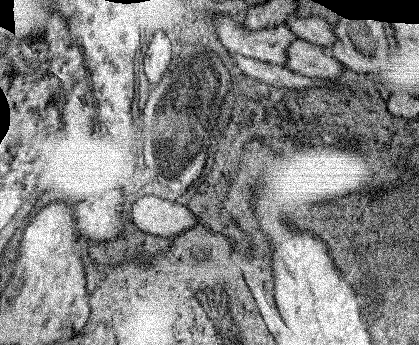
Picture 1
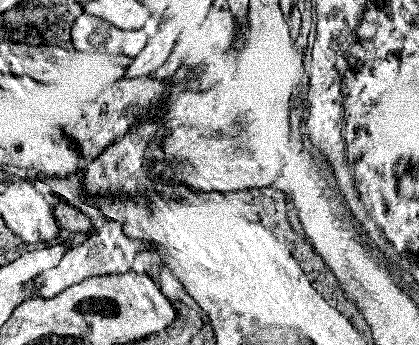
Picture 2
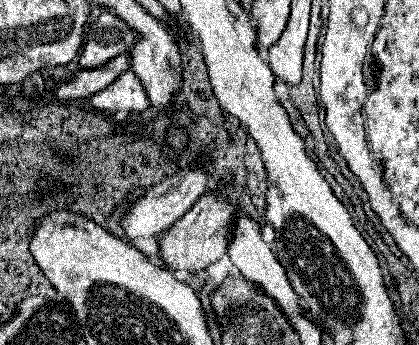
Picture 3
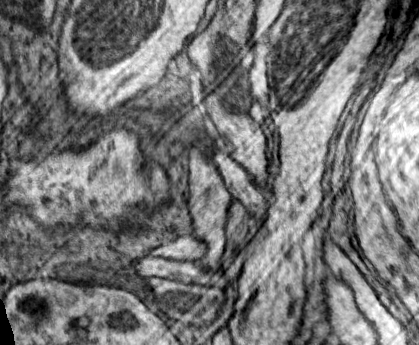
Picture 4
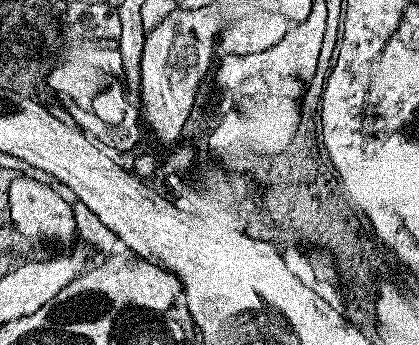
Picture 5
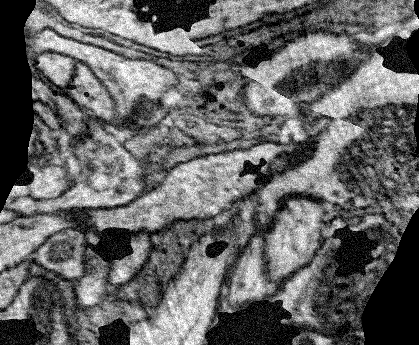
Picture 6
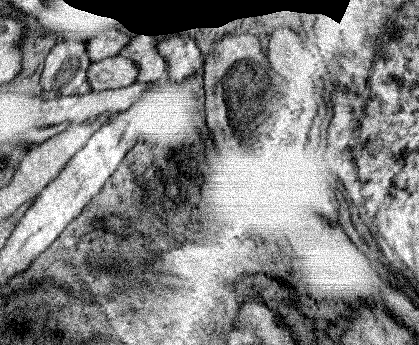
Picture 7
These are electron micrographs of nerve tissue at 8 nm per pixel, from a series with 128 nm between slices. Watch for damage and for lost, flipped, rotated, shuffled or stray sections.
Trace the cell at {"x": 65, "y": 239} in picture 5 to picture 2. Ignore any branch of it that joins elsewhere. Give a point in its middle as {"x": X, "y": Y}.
{"x": 30, "y": 215}

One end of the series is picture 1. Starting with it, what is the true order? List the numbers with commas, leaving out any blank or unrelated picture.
1, 7, 2, 5, 6, 3, 4

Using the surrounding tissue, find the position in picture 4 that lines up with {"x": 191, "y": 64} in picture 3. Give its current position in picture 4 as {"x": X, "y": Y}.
{"x": 231, "y": 260}

